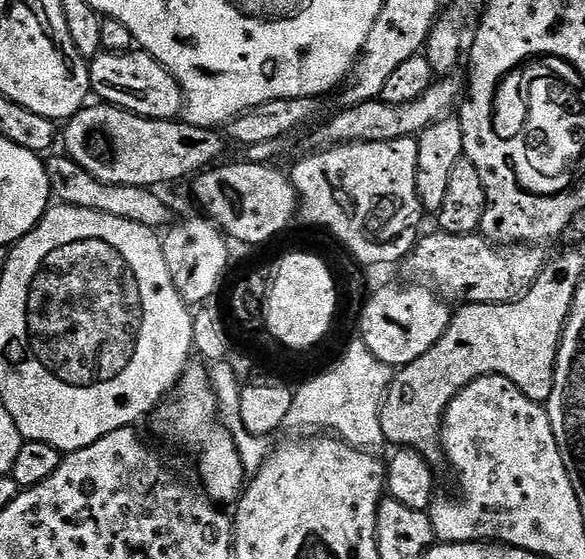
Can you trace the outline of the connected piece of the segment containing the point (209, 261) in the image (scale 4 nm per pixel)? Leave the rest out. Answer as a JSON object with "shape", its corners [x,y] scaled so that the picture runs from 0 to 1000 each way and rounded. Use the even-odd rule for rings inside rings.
{"shape":[[[347,386],[338,388],[326,390],[308,404],[294,403],[275,426],[282,451],[282,479],[289,479],[296,515],[303,515],[306,528],[326,551],[338,549],[340,542],[376,524],[374,503],[388,483],[388,438],[391,438],[381,413],[366,397]]]}

